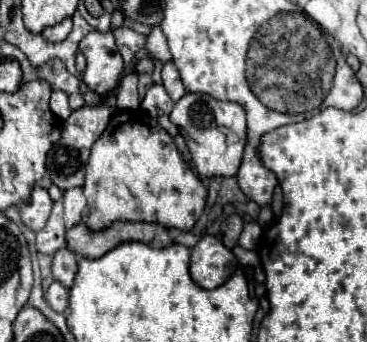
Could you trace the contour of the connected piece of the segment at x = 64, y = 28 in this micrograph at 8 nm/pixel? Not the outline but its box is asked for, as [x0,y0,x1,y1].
[41,18,73,42]

